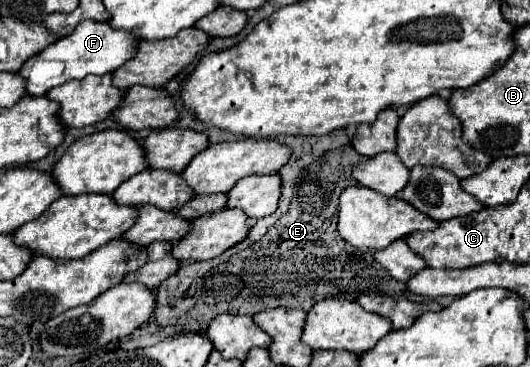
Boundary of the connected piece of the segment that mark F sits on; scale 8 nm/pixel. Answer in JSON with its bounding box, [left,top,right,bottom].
[18,20,140,96]

